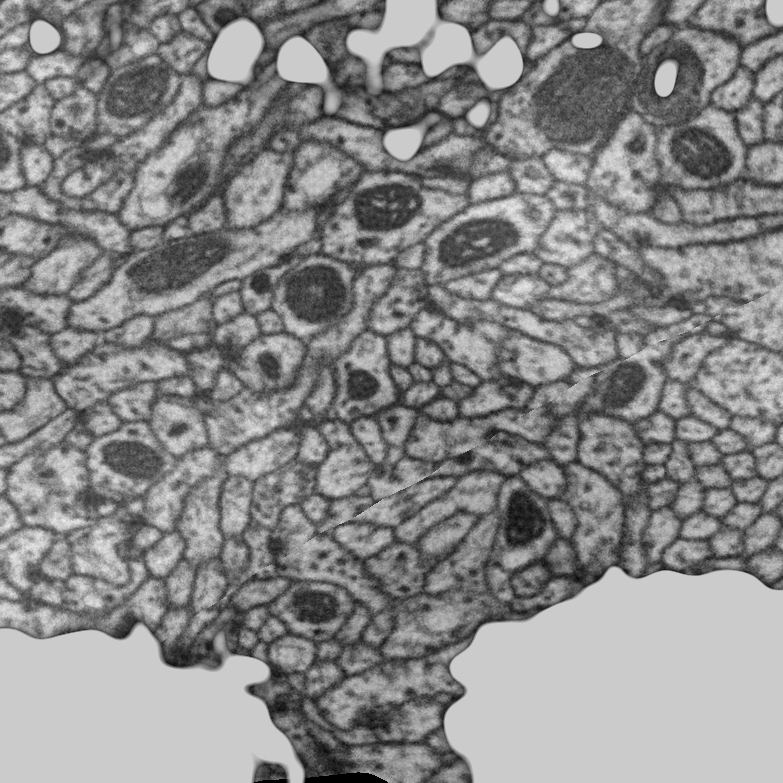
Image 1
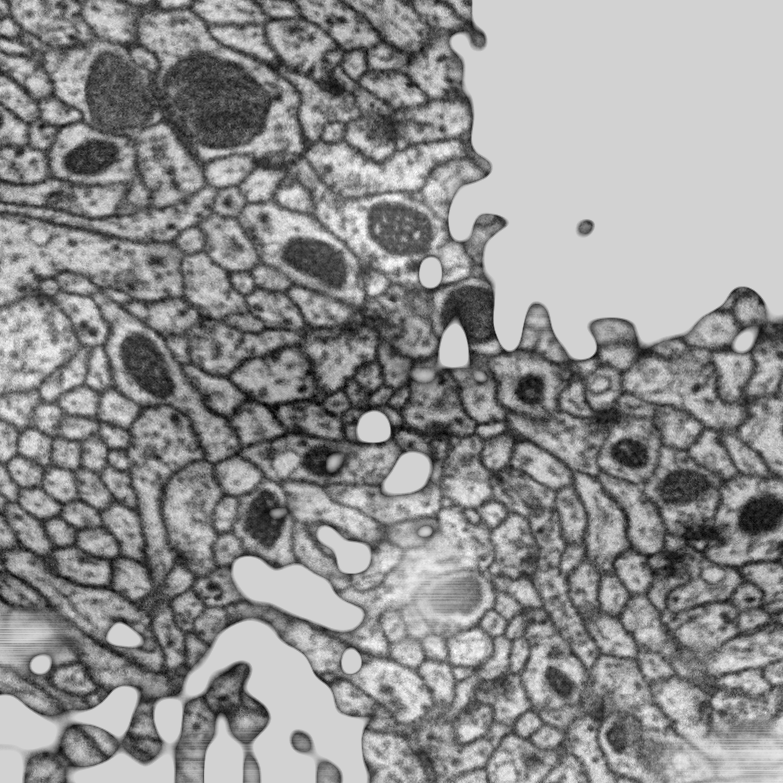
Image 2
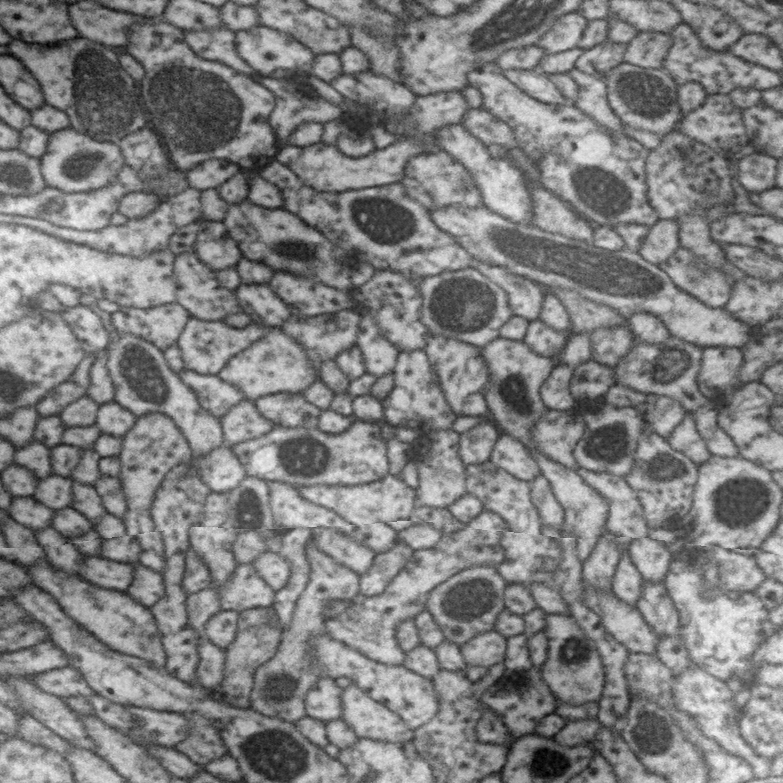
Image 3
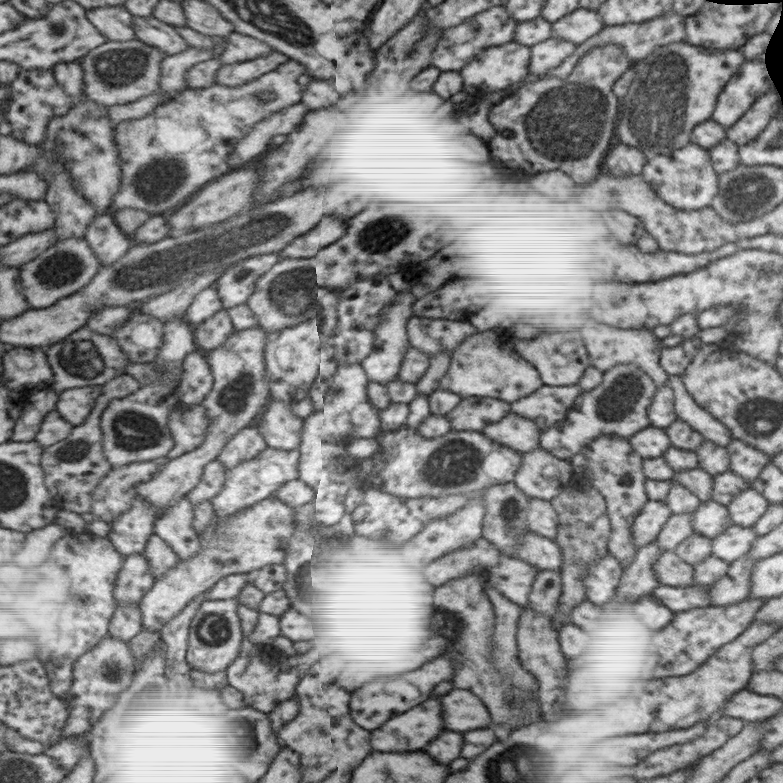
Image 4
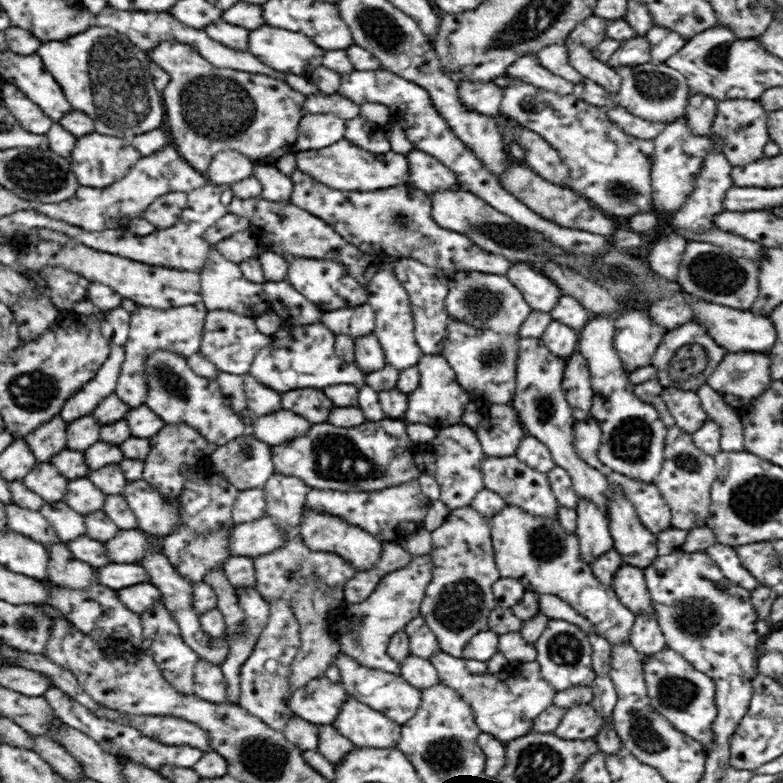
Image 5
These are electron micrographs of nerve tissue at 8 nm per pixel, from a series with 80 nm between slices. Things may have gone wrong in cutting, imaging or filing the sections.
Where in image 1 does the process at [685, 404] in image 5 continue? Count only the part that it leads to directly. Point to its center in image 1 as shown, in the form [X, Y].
[130, 405]

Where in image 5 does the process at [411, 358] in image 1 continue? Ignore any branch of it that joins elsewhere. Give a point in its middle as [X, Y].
[394, 324]

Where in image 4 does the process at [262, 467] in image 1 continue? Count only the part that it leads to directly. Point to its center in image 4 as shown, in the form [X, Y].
[242, 447]

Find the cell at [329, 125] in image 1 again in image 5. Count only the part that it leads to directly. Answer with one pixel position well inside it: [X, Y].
[346, 167]

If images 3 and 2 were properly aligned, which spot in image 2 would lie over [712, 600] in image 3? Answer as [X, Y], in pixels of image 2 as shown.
[690, 605]

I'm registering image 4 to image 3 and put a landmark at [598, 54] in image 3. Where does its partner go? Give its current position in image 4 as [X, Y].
[169, 35]

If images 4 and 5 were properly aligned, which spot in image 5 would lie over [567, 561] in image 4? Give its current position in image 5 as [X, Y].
[216, 548]

